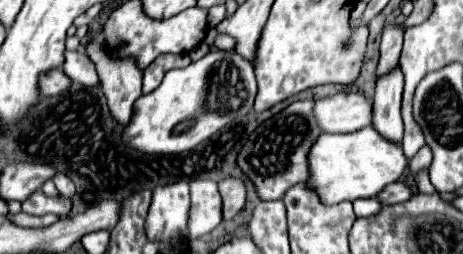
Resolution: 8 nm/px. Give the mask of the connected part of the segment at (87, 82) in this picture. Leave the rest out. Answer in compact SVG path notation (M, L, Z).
M66 52L66 62L62 68L64 68L66 76L70 76L74 82L78 82L82 86L88 86L88 88L100 86L96 66L84 52Z

